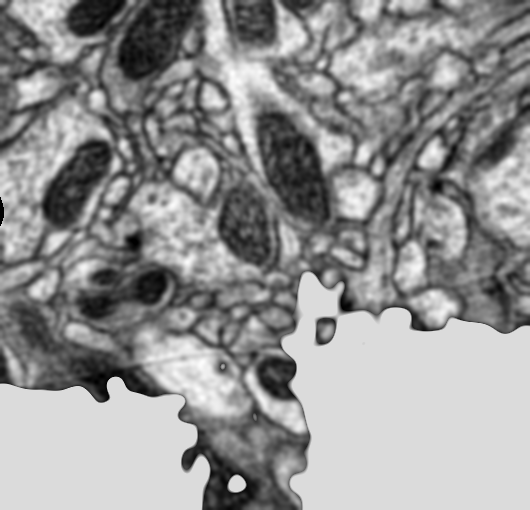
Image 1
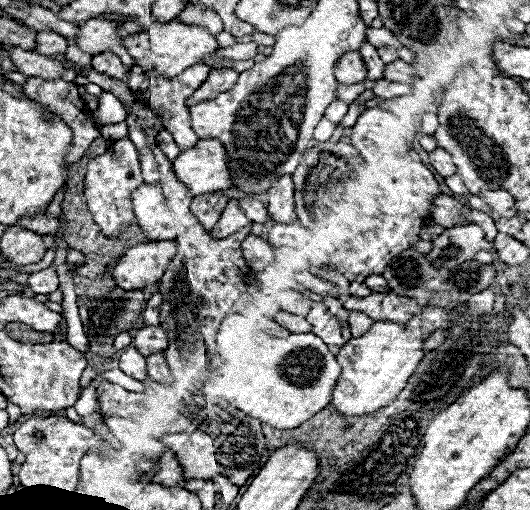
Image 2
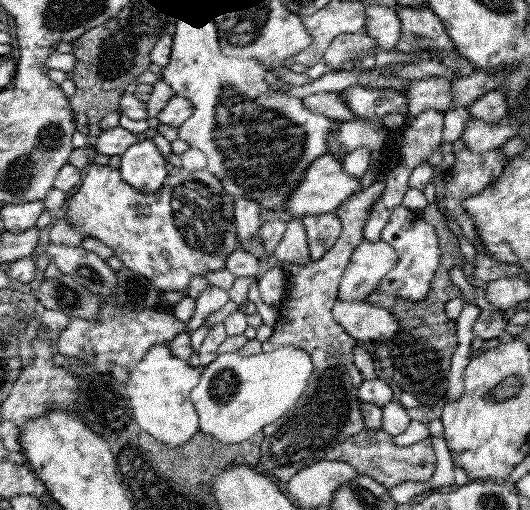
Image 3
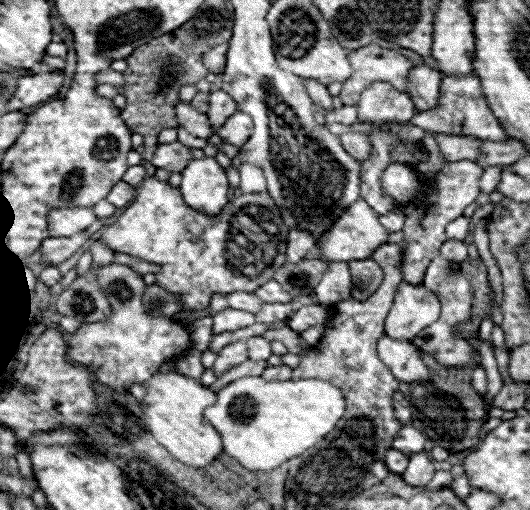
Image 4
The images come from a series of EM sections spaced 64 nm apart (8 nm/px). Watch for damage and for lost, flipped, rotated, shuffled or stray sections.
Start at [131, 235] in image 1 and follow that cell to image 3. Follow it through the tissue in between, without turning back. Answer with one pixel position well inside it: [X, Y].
[63, 234]

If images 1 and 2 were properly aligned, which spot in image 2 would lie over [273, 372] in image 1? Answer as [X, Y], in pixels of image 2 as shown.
[309, 361]

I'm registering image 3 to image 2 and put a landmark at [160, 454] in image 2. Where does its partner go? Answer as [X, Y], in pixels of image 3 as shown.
[360, 489]

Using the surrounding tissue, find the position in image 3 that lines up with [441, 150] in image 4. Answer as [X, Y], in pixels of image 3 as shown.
[404, 96]

